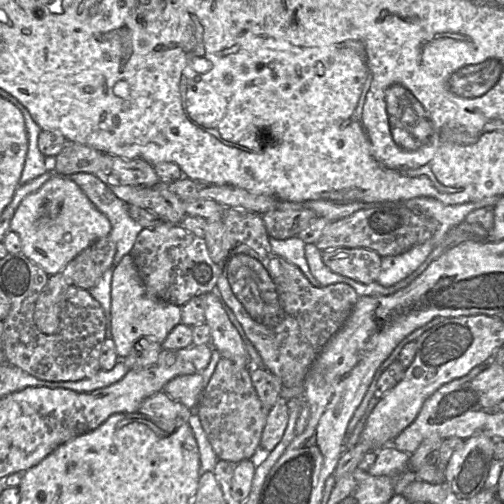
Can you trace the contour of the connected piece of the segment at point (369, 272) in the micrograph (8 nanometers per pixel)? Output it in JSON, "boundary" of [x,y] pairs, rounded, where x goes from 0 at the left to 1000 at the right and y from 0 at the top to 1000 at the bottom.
{"boundary":[[[665,492],[639,500],[641,522],[663,542],[718,563],[748,558],[758,510],[724,492]]]}

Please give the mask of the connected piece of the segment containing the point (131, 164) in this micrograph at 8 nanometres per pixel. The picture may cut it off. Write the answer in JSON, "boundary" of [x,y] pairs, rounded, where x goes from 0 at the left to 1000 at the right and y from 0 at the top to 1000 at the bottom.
{"boundary":[[[218,308],[220,345],[242,365],[266,369],[304,369],[319,359],[304,329],[276,313],[258,315]]]}

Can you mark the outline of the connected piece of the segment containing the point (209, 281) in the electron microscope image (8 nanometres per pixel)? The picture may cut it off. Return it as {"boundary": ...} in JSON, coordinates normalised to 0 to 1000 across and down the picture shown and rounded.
{"boundary":[[[357,444],[284,452],[258,504],[294,585],[310,595],[359,609],[385,589],[429,575],[435,526],[419,514],[405,472],[391,470]]]}

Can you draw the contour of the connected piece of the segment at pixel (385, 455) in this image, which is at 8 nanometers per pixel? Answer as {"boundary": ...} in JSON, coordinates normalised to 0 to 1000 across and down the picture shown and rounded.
{"boundary":[[[778,881],[748,893],[744,919],[732,933],[738,944],[776,944],[784,948],[784,982],[798,974],[819,954],[827,952],[825,938],[808,929],[813,903],[790,895]]]}

